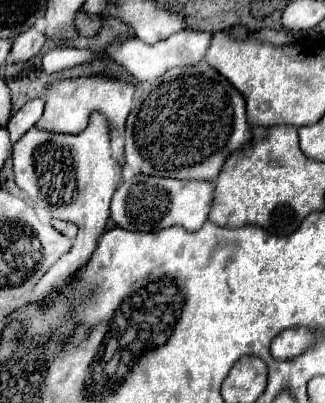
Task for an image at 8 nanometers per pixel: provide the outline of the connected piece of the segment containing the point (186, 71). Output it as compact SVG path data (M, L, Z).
M207 62L171 68L143 86L125 124L125 164L133 172L215 182L227 156L251 142L241 92Z

